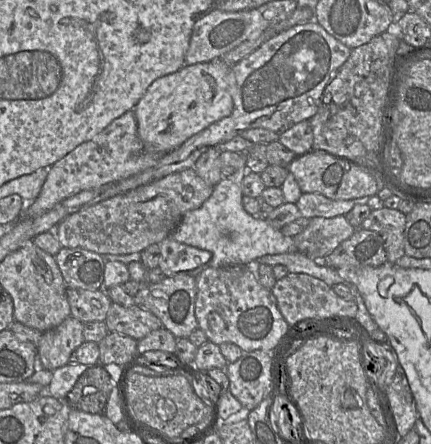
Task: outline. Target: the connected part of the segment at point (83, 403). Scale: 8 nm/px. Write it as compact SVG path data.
M98 359L80 374L65 397L71 409L106 415L106 407L113 390L113 381L105 365Z

